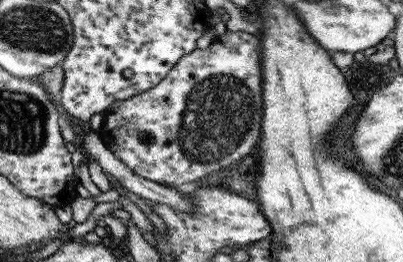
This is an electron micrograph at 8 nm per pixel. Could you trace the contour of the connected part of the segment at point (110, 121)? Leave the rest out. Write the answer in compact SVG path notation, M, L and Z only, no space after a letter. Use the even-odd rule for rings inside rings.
M238 30L236 32L226 31L216 37L215 41L206 49L196 47L190 54L184 55L173 67L170 72L151 90L146 90L141 94L134 95L127 100L118 100L104 112L103 127L98 130L99 138L108 146L114 157L118 158L127 168L130 168L138 176L150 179L163 185L174 187L175 189L184 182L192 182L210 175L226 167L238 164L247 156L253 146L258 142L263 122L263 89L262 89L262 45L260 39L255 34Z

